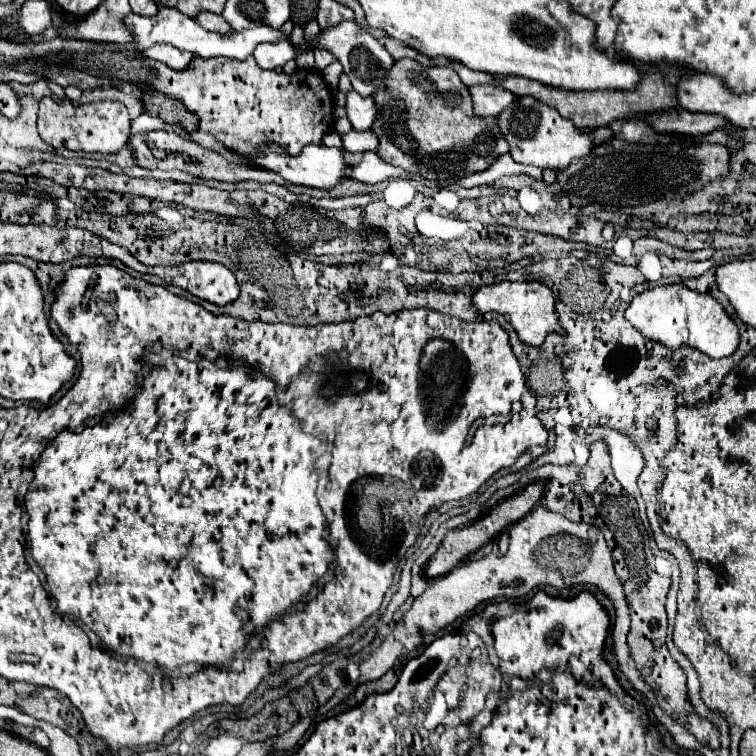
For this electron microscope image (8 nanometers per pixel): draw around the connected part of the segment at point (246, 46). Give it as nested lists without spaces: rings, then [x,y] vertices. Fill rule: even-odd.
[[[163,8],[159,10],[157,16],[153,18],[139,18],[137,14],[127,14],[123,18],[123,24],[131,30],[133,36],[133,44],[137,48],[137,52],[145,52],[147,48],[151,48],[153,44],[171,44],[179,50],[187,50],[191,54],[197,54],[201,58],[215,58],[215,56],[223,56],[223,58],[237,58],[237,60],[245,60],[247,56],[253,54],[255,46],[261,42],[275,42],[279,38],[289,38],[287,34],[283,34],[281,30],[273,30],[269,26],[259,26],[259,28],[249,28],[243,32],[233,32],[233,36],[221,36],[217,32],[209,32],[205,28],[201,28],[195,20],[183,16],[179,10],[175,8]]]

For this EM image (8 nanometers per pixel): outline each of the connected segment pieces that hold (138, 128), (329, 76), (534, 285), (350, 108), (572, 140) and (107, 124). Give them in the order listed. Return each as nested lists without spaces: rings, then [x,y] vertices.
[[[143,112],[137,120],[133,120],[133,132],[147,132],[147,130],[167,130],[167,132],[175,132],[179,136],[189,138],[189,134],[181,126],[171,126],[171,124],[163,122],[161,118],[155,118],[155,116]]]
[[[334,61],[322,71],[325,82],[335,89],[338,86],[340,75],[343,73],[342,66],[339,61]]]
[[[497,282],[491,286],[481,286],[473,294],[473,302],[481,314],[485,312],[499,312],[503,314],[513,328],[517,330],[519,338],[529,346],[541,346],[545,336],[551,332],[563,332],[557,314],[555,314],[555,296],[551,288],[539,282]]]
[[[351,90],[347,94],[347,106],[345,108],[347,108],[347,118],[353,126],[353,130],[357,130],[357,132],[371,130],[371,124],[373,124],[375,114],[377,114],[373,98],[359,96],[355,90]]]
[[[519,98],[511,108],[505,108],[497,118],[503,138],[509,142],[509,154],[521,164],[533,164],[539,168],[563,170],[575,158],[583,158],[591,152],[591,136],[579,132],[571,120],[559,116],[559,112],[535,98]]]
[[[45,96],[39,100],[39,134],[41,138],[51,144],[53,148],[69,148],[69,150],[83,150],[83,152],[101,152],[101,154],[111,154],[121,150],[131,136],[131,118],[127,114],[127,108],[119,102],[113,100],[101,100],[101,102],[89,102],[89,104],[73,104],[69,98],[55,98],[55,96]]]

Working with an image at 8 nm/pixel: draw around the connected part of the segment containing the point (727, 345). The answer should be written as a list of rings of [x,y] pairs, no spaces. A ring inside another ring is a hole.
[[[685,284],[655,286],[637,294],[625,310],[625,318],[639,328],[643,336],[667,344],[667,348],[679,348],[687,344],[711,358],[725,358],[731,356],[739,346],[739,328],[729,318],[725,308],[713,296],[699,294]]]

